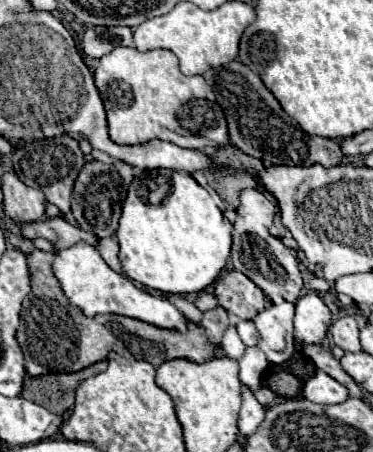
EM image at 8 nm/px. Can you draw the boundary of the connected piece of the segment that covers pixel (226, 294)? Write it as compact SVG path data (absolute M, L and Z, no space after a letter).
M238 270L220 276L214 294L220 300L220 306L228 310L228 314L236 314L244 320L252 320L268 306L266 294L262 294L262 290L258 290L258 286Z

